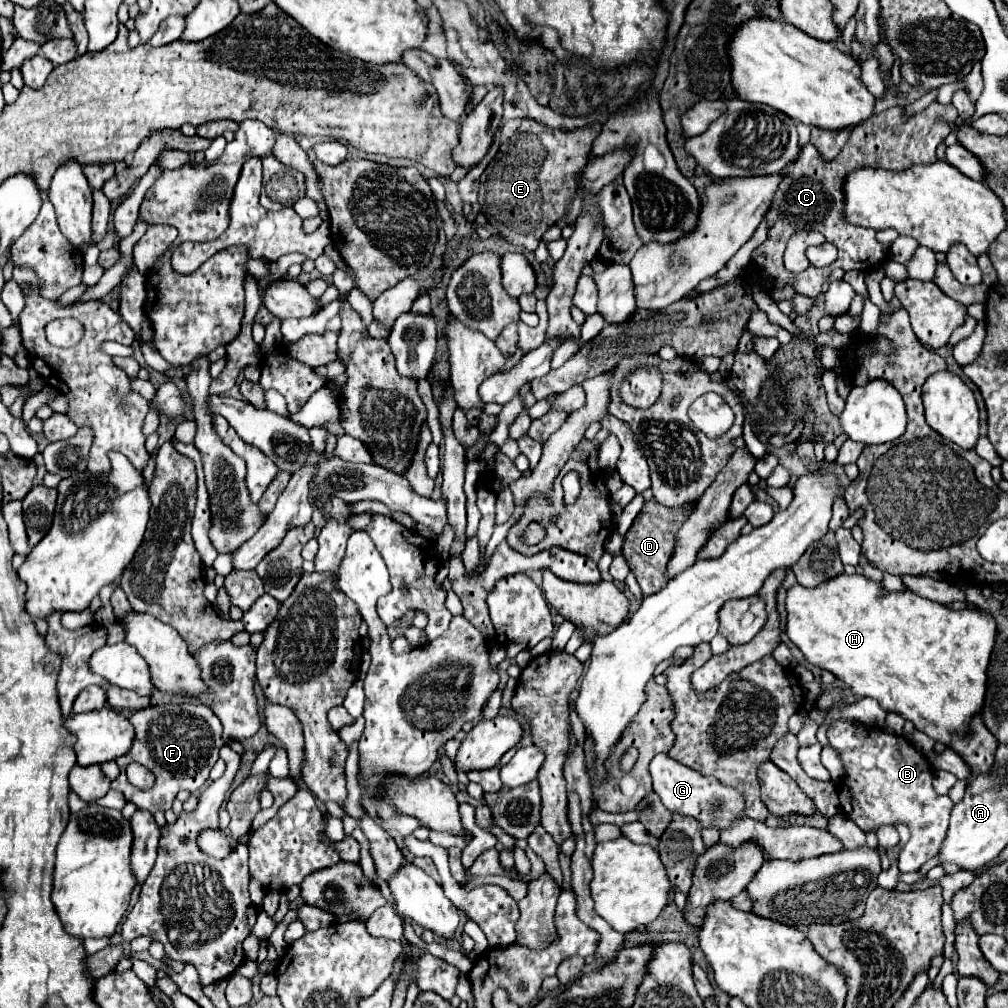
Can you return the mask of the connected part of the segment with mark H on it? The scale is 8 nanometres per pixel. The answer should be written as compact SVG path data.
M842 574L826 580L826 584L818 584L818 588L794 584L786 592L786 612L786 634L810 664L830 670L854 694L876 698L886 712L898 712L912 720L930 738L948 744L950 734L966 734L970 718L982 710L986 668L996 638L992 616L968 608L952 610L910 590L890 592L882 582L870 580L864 574Z

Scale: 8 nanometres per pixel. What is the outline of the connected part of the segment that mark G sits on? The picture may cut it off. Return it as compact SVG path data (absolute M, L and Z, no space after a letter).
M668 754L654 756L654 760L650 762L650 774L652 774L654 792L660 796L660 800L666 804L668 810L680 812L686 816L694 816L702 826L710 826L714 822L718 826L718 830L724 830L734 816L744 814L742 812L744 800L734 788L720 784L712 776L702 776L700 772L696 772L684 764L678 764Z

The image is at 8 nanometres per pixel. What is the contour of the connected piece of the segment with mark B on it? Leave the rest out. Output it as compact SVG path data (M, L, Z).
M850 718L828 726L828 742L838 750L848 778L848 784L842 784L840 790L842 812L864 832L876 830L882 824L908 824L910 840L900 852L900 872L916 872L926 860L934 858L946 836L954 802L934 790L934 772L922 752L918 754L904 736Z

